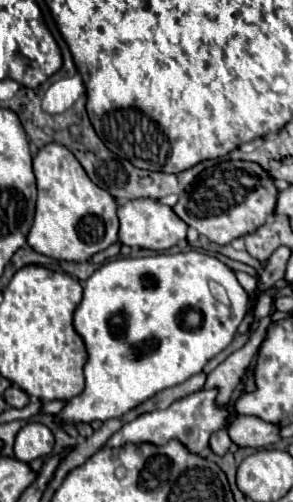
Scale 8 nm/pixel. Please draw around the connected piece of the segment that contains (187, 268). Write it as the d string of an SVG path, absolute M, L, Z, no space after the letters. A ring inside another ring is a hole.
M198 251L116 259L96 269L92 277L82 285L84 297L74 311L74 327L84 339L90 357L84 367L86 387L80 395L72 397L68 405L56 415L58 423L92 423L122 417L126 411L138 407L138 403L150 399L158 391L184 383L192 375L200 373L212 357L216 357L224 347L230 345L238 325L246 315L248 297L240 287L234 271L216 257ZM210 281L226 289L230 305L214 299L214 295L210 293Z

